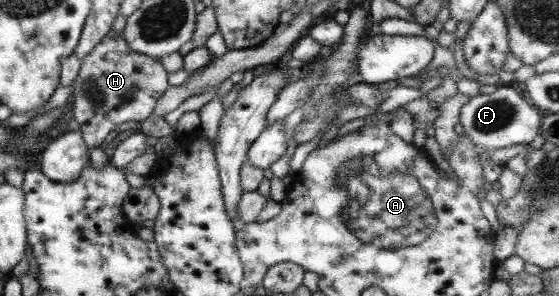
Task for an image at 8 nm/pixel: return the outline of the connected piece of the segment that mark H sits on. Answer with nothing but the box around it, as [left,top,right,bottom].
[72,32,170,149]

